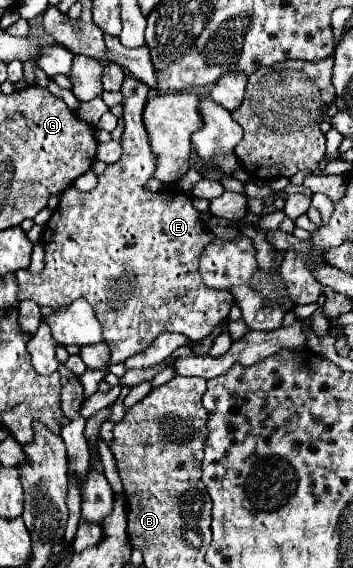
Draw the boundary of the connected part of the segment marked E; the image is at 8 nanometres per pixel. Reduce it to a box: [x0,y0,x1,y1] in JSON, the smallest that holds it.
[17,75,235,365]

